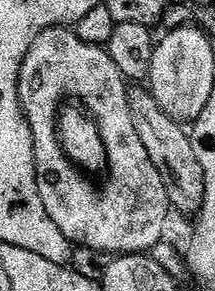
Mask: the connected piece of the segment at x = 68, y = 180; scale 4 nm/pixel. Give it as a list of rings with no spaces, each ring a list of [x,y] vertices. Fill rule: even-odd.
[[[51,27],[49,31],[42,33],[28,51],[20,70],[20,103],[24,107],[24,115],[28,119],[34,141],[38,197],[42,197],[46,213],[50,213],[50,221],[54,221],[54,225],[62,229],[62,233],[72,244],[77,248],[85,247],[88,251],[101,251],[102,254],[108,255],[107,257],[151,252],[165,238],[164,230],[168,227],[168,211],[170,212],[162,173],[158,173],[154,161],[150,161],[150,153],[146,145],[142,145],[142,137],[134,127],[134,117],[128,100],[129,86],[129,80],[124,78],[118,65],[114,65],[107,50],[82,41],[82,37],[78,37],[72,27]],[[67,95],[72,98],[69,100],[79,101],[84,111],[96,120],[102,141],[105,142],[108,180],[101,191],[91,183],[93,180],[84,171],[68,159],[60,145],[57,120],[65,102],[63,99]]]

